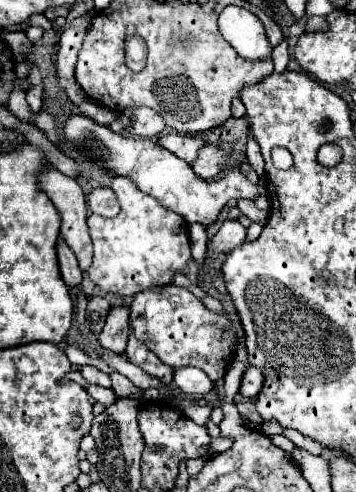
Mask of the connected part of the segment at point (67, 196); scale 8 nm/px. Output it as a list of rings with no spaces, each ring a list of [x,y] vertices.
[[[49,169],[49,171],[41,171],[39,185],[49,195],[49,199],[55,201],[55,207],[61,213],[61,219],[63,219],[61,237],[63,237],[63,241],[75,253],[81,271],[87,271],[91,261],[93,261],[93,245],[91,245],[91,237],[89,237],[89,231],[87,231],[87,223],[85,223],[87,221],[87,203],[85,203],[85,195],[83,195],[79,183],[75,179],[71,179],[71,177],[67,177],[67,175],[63,175],[57,169]]]

